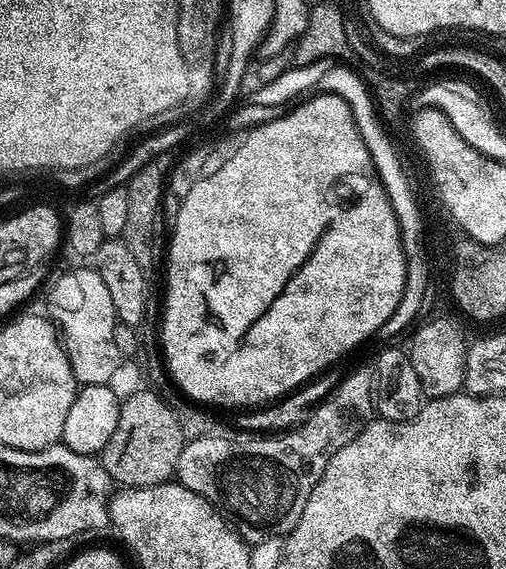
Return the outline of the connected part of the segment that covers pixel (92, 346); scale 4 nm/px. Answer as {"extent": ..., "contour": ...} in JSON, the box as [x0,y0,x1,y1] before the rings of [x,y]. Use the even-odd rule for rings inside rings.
{"extent":[52,268,122,386],"contour":[[[94,268],[72,270],[61,276],[60,283],[52,290],[52,298],[56,302],[72,302],[65,308],[64,315],[58,318],[58,330],[77,383],[80,386],[109,385],[122,363],[122,357],[114,344],[118,319],[108,303],[110,292],[106,284],[102,284],[102,276]]]}

